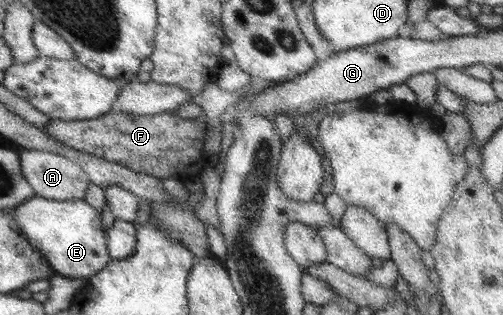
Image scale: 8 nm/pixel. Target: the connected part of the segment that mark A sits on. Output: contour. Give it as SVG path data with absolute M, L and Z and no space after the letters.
M26 149L19 154L24 178L36 195L55 201L83 199L89 187L89 176L71 160L63 156L39 150Z

